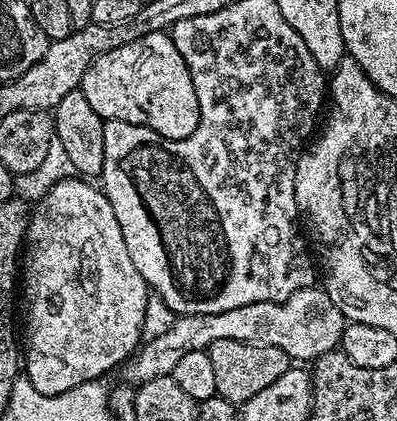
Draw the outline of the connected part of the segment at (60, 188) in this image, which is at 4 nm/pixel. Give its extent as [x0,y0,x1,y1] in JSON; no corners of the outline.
[22,176,150,394]

